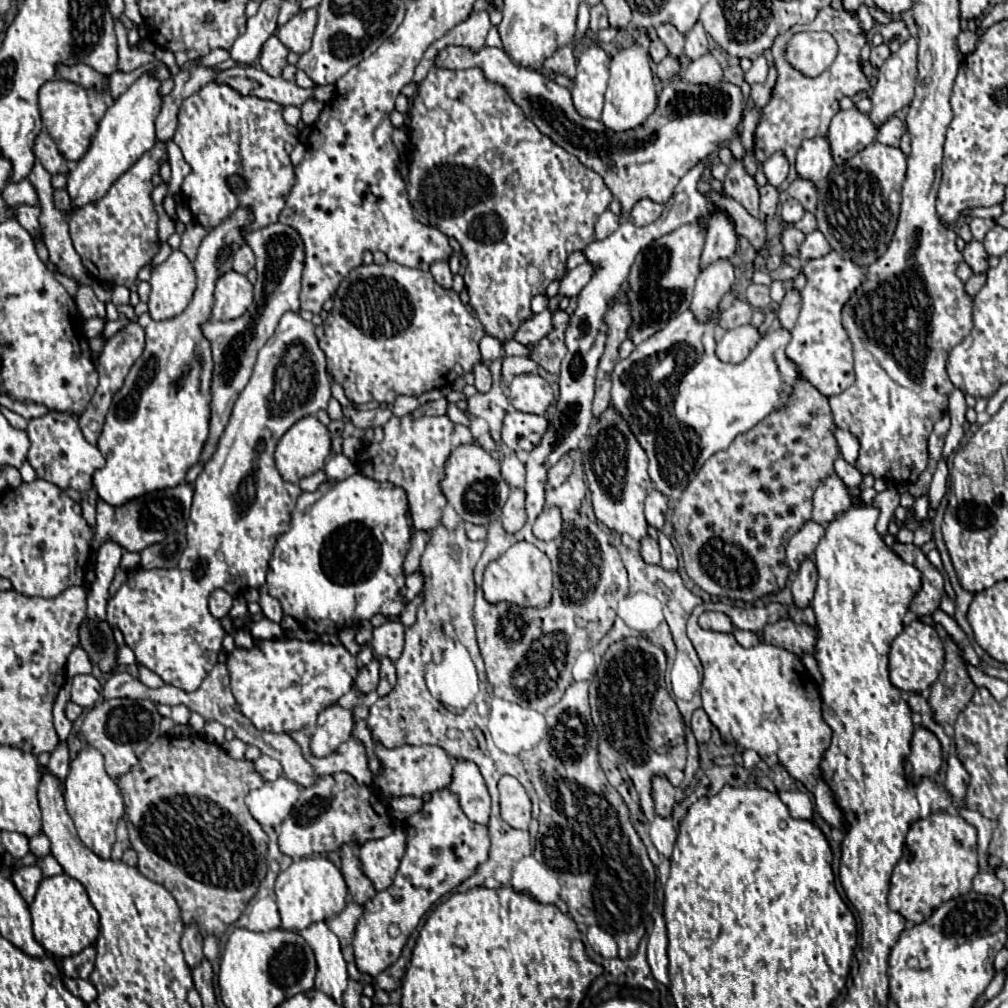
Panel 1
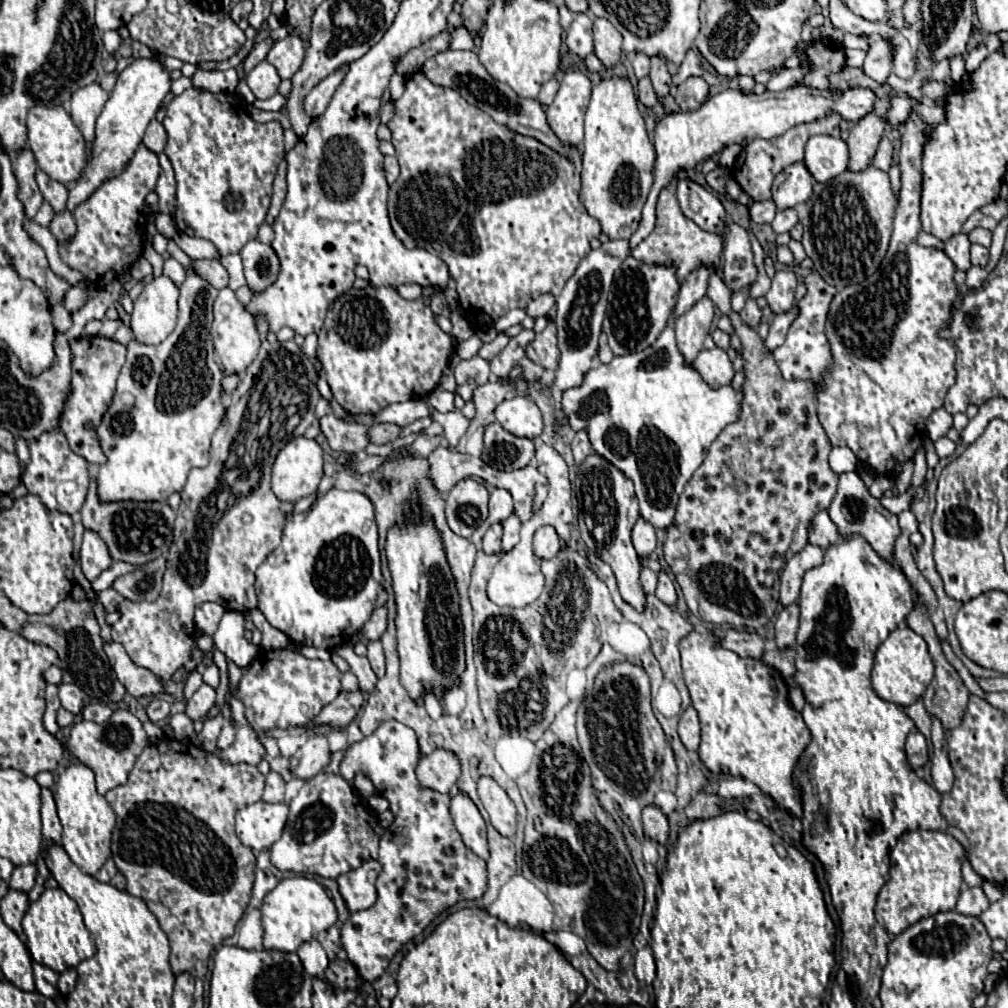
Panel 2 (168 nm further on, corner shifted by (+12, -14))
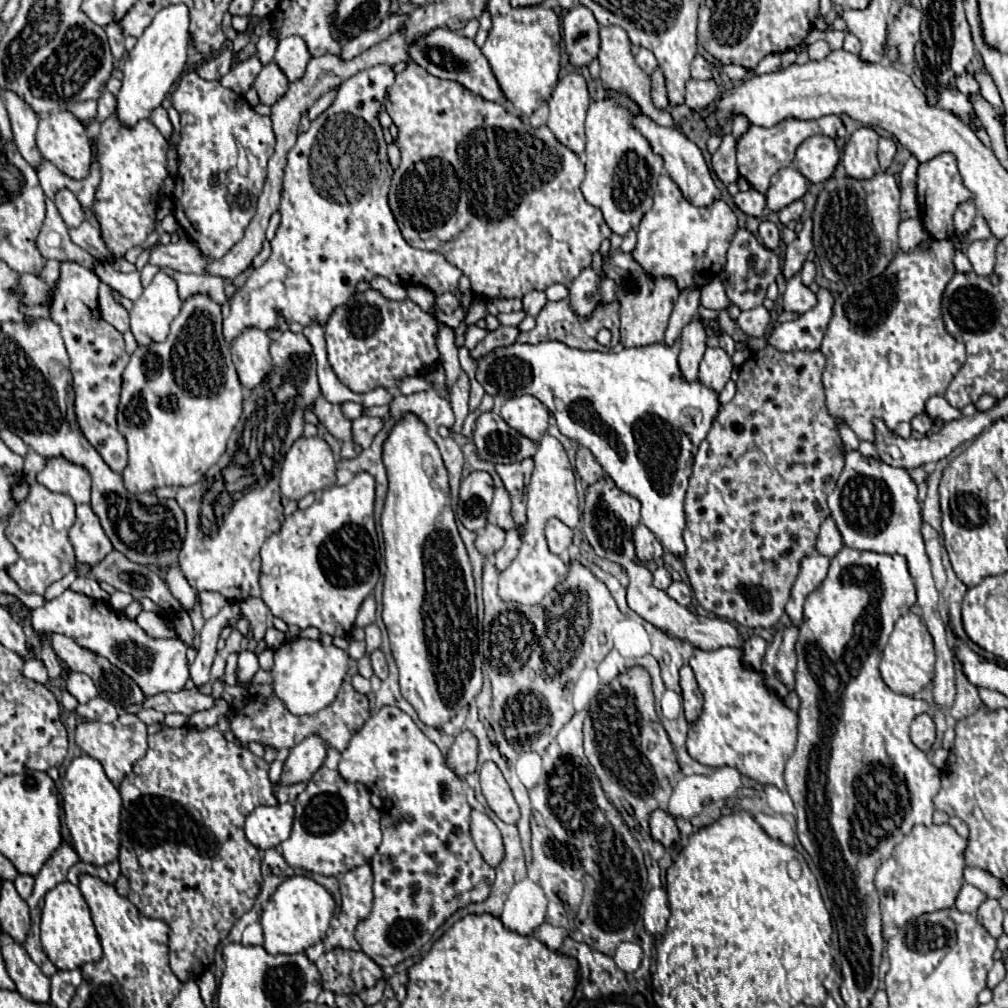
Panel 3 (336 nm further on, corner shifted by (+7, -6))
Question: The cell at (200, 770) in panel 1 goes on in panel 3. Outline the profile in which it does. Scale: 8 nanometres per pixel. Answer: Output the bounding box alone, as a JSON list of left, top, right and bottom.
[119,726,277,982]

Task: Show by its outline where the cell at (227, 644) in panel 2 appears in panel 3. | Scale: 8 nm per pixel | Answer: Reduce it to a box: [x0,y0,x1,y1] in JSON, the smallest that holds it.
[237,650,259,686]

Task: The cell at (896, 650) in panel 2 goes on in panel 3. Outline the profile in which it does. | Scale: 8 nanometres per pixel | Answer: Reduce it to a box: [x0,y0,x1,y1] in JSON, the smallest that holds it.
[881,612,935,696]

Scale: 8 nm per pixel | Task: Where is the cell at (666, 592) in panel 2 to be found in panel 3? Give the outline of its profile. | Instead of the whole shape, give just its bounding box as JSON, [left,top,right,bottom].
[667,582,691,606]

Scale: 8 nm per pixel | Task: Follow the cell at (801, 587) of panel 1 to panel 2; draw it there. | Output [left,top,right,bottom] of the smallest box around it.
[774,604,800,650]

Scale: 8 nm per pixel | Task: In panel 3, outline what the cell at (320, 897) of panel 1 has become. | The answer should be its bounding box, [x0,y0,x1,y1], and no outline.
[261,876,335,954]

